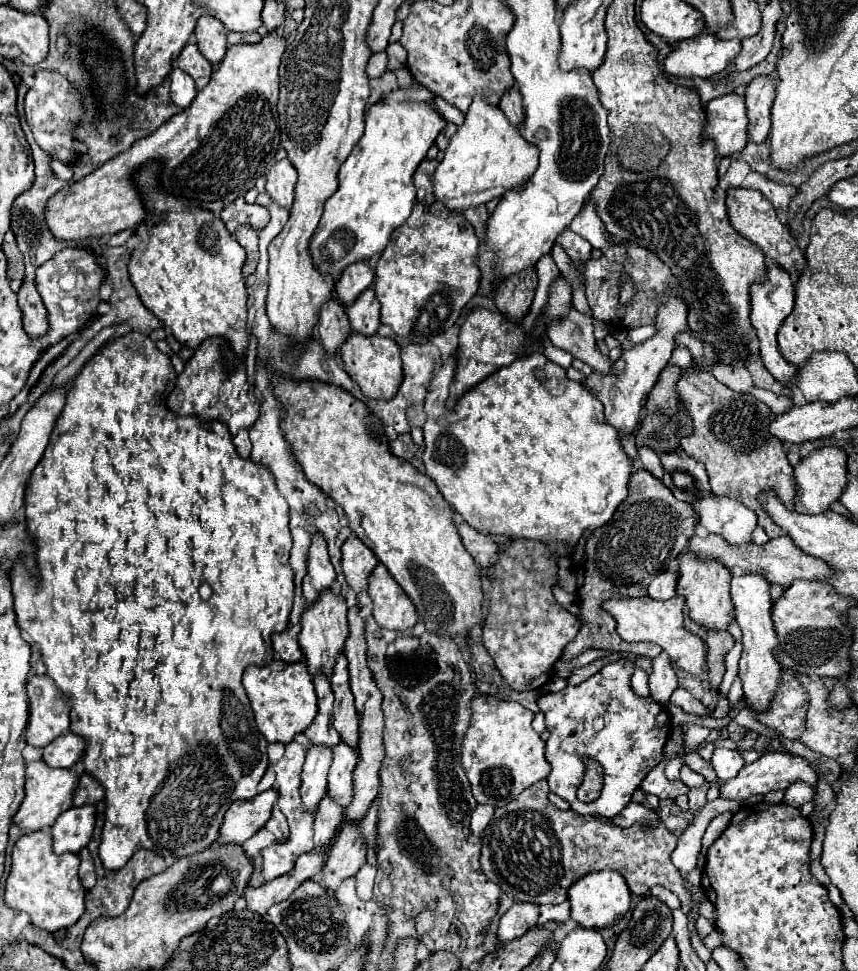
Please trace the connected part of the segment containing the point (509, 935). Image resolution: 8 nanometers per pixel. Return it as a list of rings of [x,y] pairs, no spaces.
[[[515,902],[499,920],[497,938],[501,944],[523,936],[531,926],[537,924],[539,906],[529,902]]]

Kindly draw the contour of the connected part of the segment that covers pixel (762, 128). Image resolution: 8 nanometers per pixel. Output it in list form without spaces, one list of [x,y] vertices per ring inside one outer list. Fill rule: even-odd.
[[[775,74],[757,76],[745,90],[747,114],[749,114],[749,140],[763,142],[771,130],[771,106],[775,102]]]

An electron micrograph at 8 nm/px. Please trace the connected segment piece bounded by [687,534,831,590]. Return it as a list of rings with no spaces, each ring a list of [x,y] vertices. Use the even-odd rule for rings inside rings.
[[[709,534],[707,538],[693,536],[687,550],[691,554],[697,554],[703,562],[709,562],[709,560],[723,562],[723,566],[727,566],[735,576],[747,574],[747,572],[757,572],[757,574],[765,576],[771,584],[779,584],[783,590],[787,590],[787,586],[791,586],[791,582],[795,582],[795,580],[829,580],[831,578],[831,566],[827,566],[823,560],[819,560],[815,556],[803,554],[791,542],[789,536],[773,538],[765,546],[757,546],[757,544],[753,544],[753,546],[731,546],[715,534]]]

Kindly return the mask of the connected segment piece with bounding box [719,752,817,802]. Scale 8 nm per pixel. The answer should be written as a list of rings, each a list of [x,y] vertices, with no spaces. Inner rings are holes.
[[[767,752],[757,762],[745,764],[735,778],[725,780],[719,788],[719,798],[741,802],[741,800],[747,800],[747,798],[757,796],[757,794],[767,794],[771,790],[785,790],[795,780],[803,780],[803,782],[813,786],[817,782],[817,772],[801,756],[793,756],[793,754],[785,754],[785,752]]]

